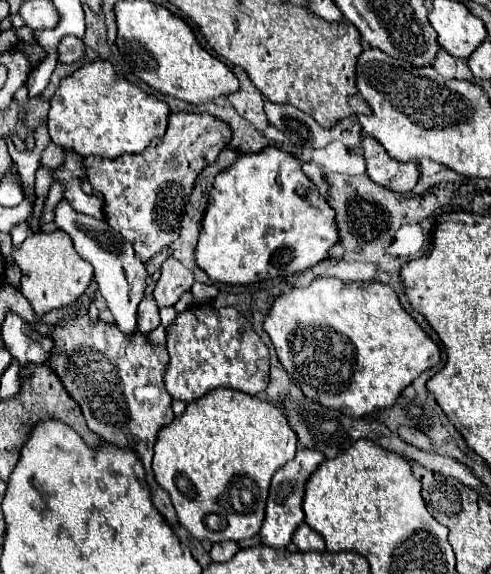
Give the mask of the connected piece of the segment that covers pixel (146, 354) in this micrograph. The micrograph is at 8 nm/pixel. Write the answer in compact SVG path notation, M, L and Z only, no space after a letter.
M82 307L72 321L60 321L52 337L56 347L48 365L62 379L70 397L80 403L88 429L100 435L106 443L128 447L138 455L146 469L154 507L168 519L168 523L178 523L170 495L154 481L150 469L158 431L174 421L170 407L172 397L164 389L164 371L168 367L166 347L150 345L138 331L134 335L122 335L116 325L104 321L92 323L86 307Z

